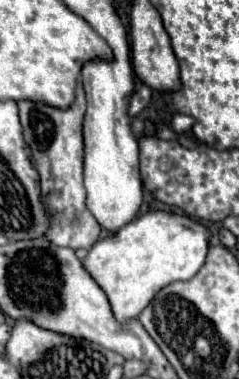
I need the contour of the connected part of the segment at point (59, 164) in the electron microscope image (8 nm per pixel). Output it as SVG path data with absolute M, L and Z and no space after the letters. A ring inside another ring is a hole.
M82 84L76 88L76 102L68 110L50 108L44 104L32 104L28 100L18 102L20 124L24 142L32 152L32 164L40 176L40 200L48 216L48 230L44 238L56 246L68 246L72 250L90 250L100 238L100 224L86 208L86 190L82 184L82 164L84 164L84 142L82 142L82 122L86 112L86 98Z

